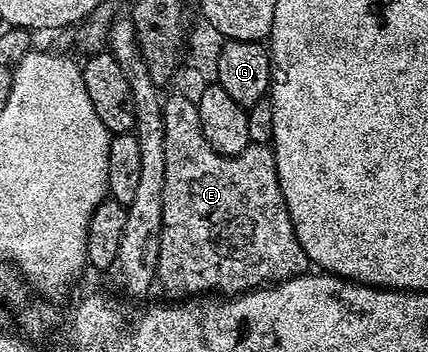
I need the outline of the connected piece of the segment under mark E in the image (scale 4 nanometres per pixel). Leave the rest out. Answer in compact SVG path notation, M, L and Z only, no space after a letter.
M172 95L163 100L165 121L165 155L166 177L165 189L162 190L162 225L160 252L156 267L156 276L159 286L162 285L169 291L172 297L204 297L209 293L215 293L220 297L235 297L243 295L245 291L255 291L265 285L284 283L287 279L293 279L299 275L309 274L310 264L306 249L298 241L294 233L294 225L290 221L290 213L286 201L282 197L282 189L278 181L278 169L276 168L276 152L268 145L250 145L241 155L222 155L210 149L206 137L202 133L202 121L198 121L198 109L195 102L184 95Z

